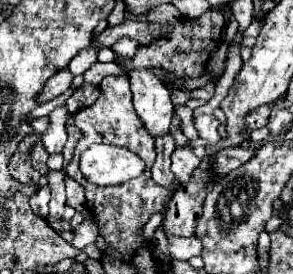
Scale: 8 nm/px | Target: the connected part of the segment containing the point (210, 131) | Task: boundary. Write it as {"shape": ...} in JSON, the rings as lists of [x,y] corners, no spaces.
{"shape":[[[200,115],[194,119],[194,125],[198,129],[198,135],[206,141],[206,147],[220,143],[220,135],[218,135],[220,121],[214,115]]]}

